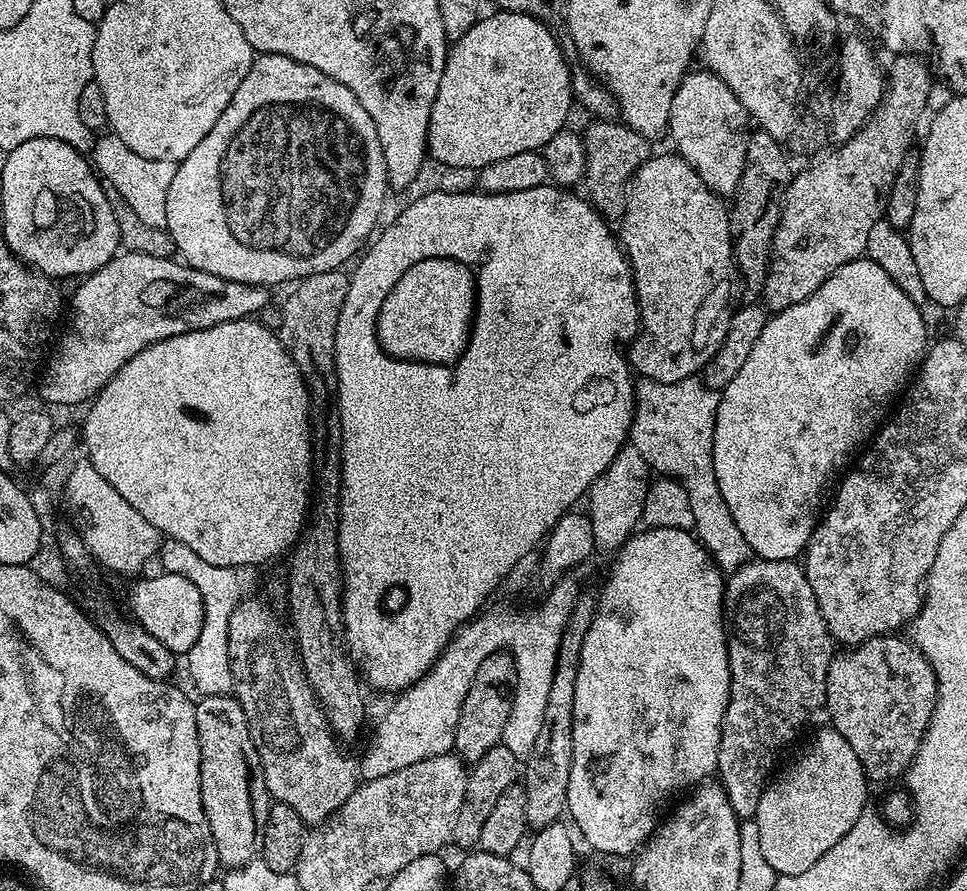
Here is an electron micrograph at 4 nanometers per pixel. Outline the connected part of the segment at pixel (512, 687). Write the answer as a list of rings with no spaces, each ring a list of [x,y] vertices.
[[[504,650],[504,660],[500,660],[500,651],[490,654],[486,662],[478,666],[478,674],[474,674],[470,690],[466,690],[466,698],[462,702],[456,723],[454,752],[461,760],[469,765],[476,764],[482,754],[486,754],[486,750],[503,741],[506,718],[510,718],[517,686],[518,670],[511,652]]]

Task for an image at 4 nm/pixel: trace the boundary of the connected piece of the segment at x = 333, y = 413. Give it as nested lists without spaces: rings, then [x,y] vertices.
[[[344,270],[306,276],[282,300],[282,330],[278,333],[282,346],[298,366],[308,388],[312,452],[342,450],[342,418],[338,406],[338,374],[336,373],[336,331],[338,314],[348,293],[349,273]]]

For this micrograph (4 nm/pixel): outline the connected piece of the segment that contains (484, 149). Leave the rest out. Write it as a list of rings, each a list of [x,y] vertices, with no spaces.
[[[496,10],[491,14],[493,16],[485,20],[484,17],[477,19],[476,24],[449,47],[442,82],[438,82],[438,94],[434,94],[428,127],[428,156],[448,168],[479,170],[513,154],[543,149],[544,144],[569,123],[568,115],[574,109],[572,68],[555,34],[544,25],[545,21],[521,12]]]

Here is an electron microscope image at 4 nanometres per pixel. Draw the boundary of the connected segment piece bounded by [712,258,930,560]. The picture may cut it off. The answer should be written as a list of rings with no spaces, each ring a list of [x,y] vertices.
[[[861,258],[846,262],[846,266],[830,274],[830,278],[826,278],[826,282],[822,282],[822,286],[818,286],[818,290],[814,290],[810,298],[786,310],[769,315],[766,330],[762,330],[758,342],[754,342],[754,350],[750,350],[750,358],[746,358],[742,370],[738,370],[738,374],[734,374],[731,382],[720,392],[712,451],[718,490],[722,490],[722,498],[726,498],[726,506],[730,506],[730,514],[734,514],[734,522],[737,523],[738,530],[742,530],[746,542],[759,559],[796,560],[808,547],[808,539],[812,537],[812,531],[815,530],[822,516],[820,499],[824,496],[824,487],[831,482],[832,475],[852,455],[853,457],[857,455],[856,447],[863,440],[868,442],[873,439],[874,433],[885,423],[890,409],[897,403],[896,395],[899,394],[900,387],[904,383],[907,385],[913,379],[914,373],[924,359],[930,339],[928,340],[928,328],[924,325],[924,316],[920,312],[923,312],[921,305],[910,302],[910,298],[906,298],[906,294],[898,290],[898,285],[890,279],[890,274],[886,274],[886,270],[882,270],[882,266],[878,266],[873,260]]]

